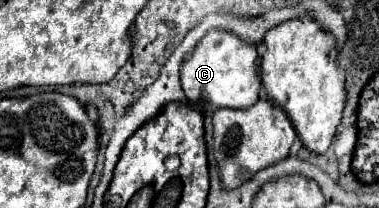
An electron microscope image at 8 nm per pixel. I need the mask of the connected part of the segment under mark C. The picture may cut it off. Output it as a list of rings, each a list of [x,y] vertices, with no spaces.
[[[224,28],[210,30],[192,50],[192,54],[182,62],[180,80],[186,98],[194,104],[204,104],[212,110],[216,108],[244,110],[252,106],[260,98],[262,90],[256,60],[258,60],[256,44],[244,42],[242,38]]]

